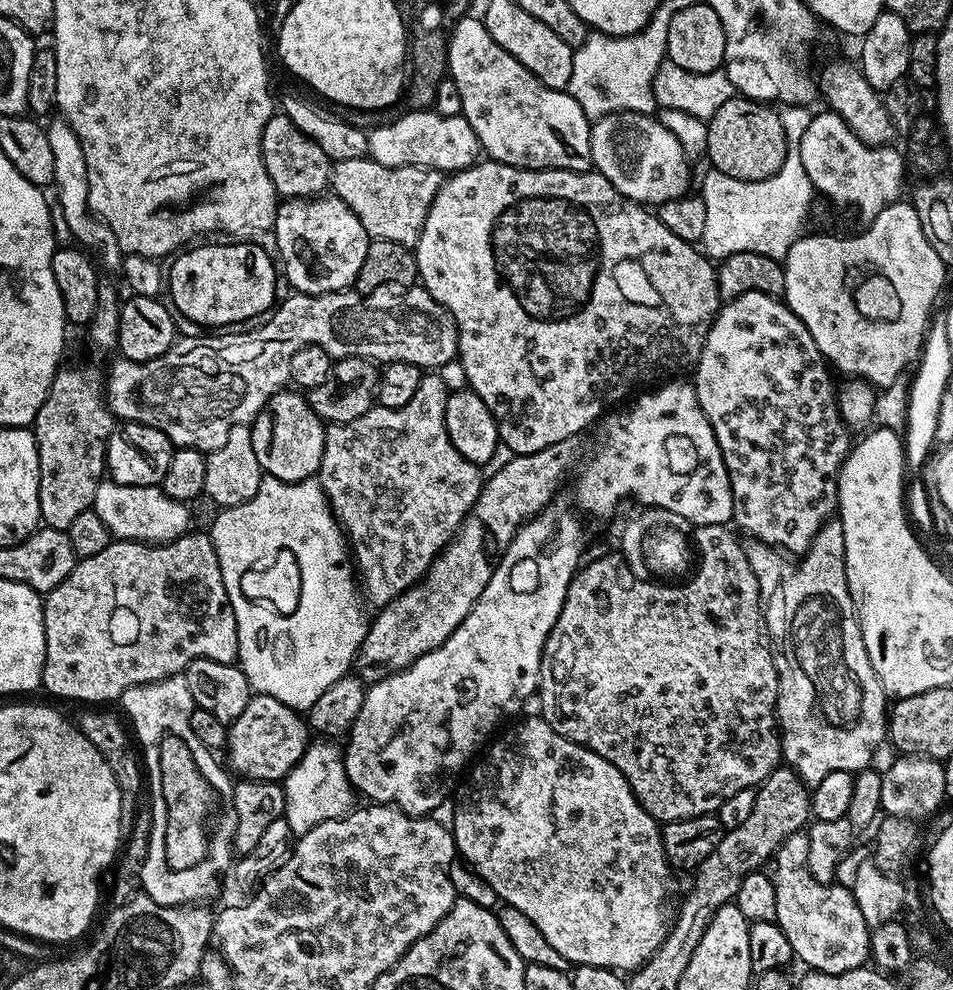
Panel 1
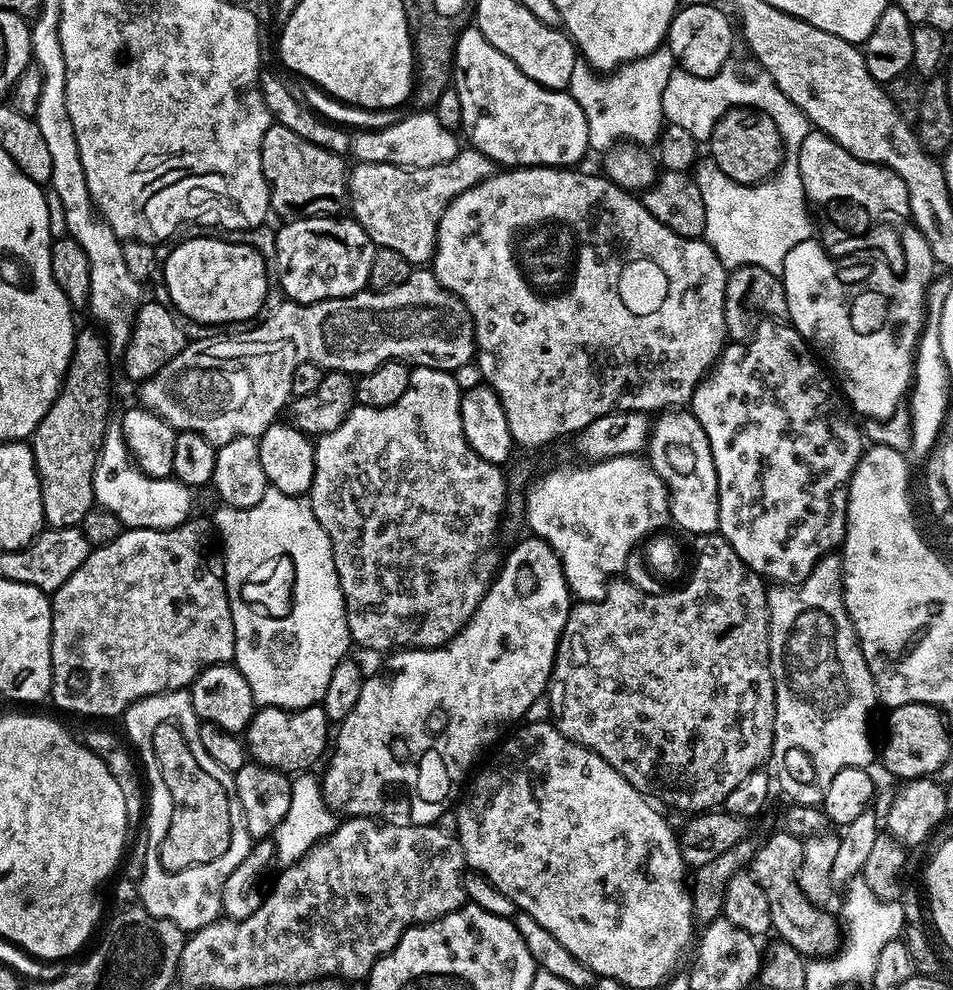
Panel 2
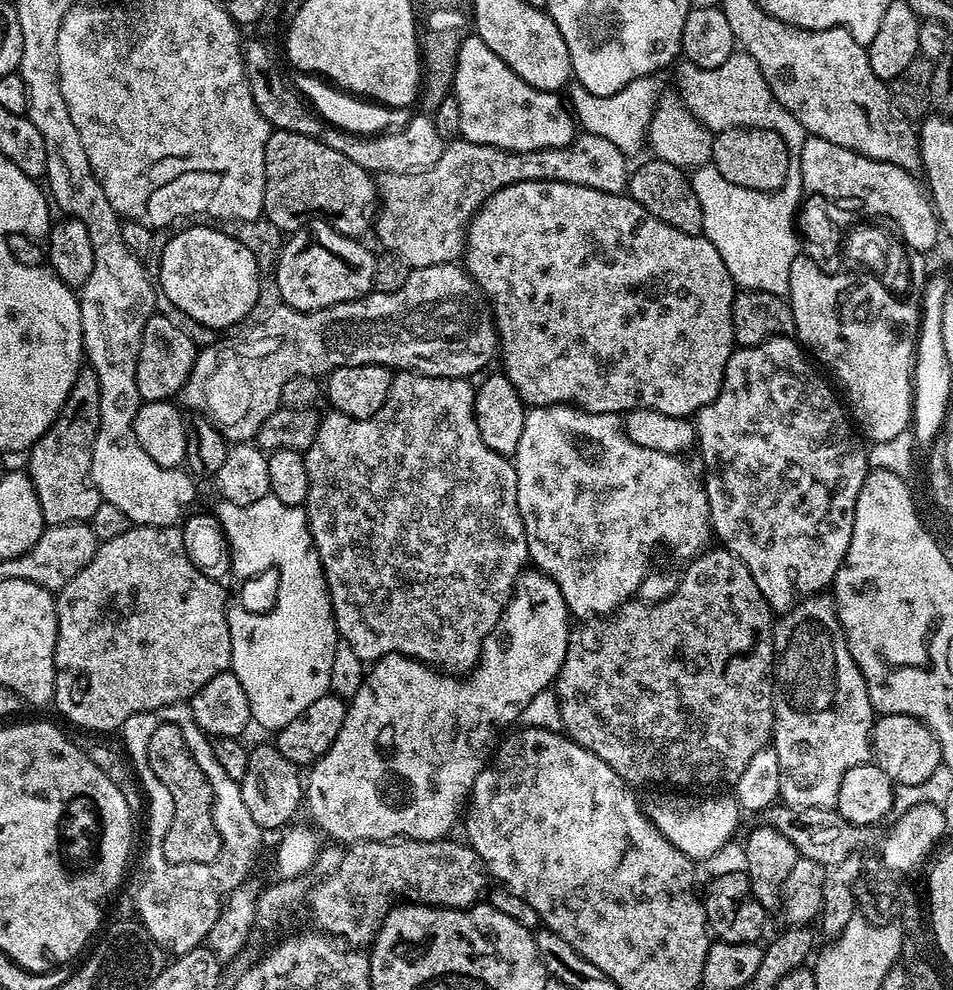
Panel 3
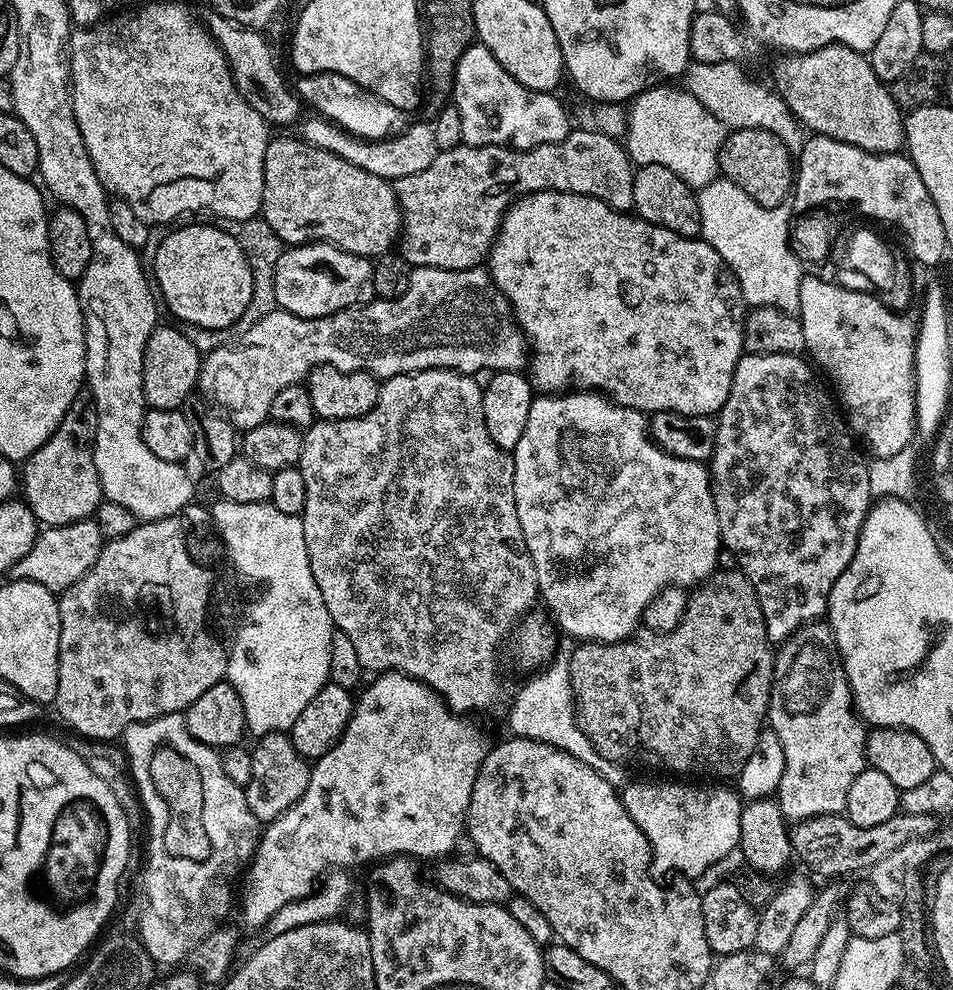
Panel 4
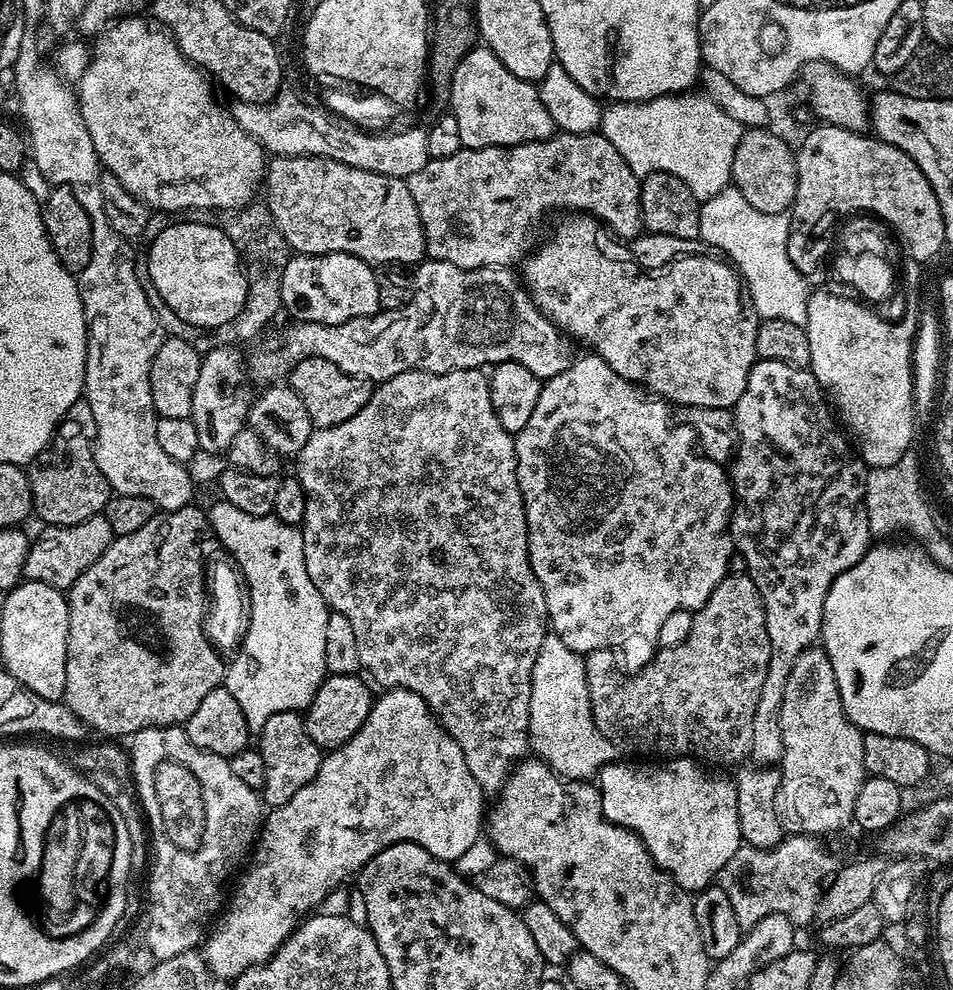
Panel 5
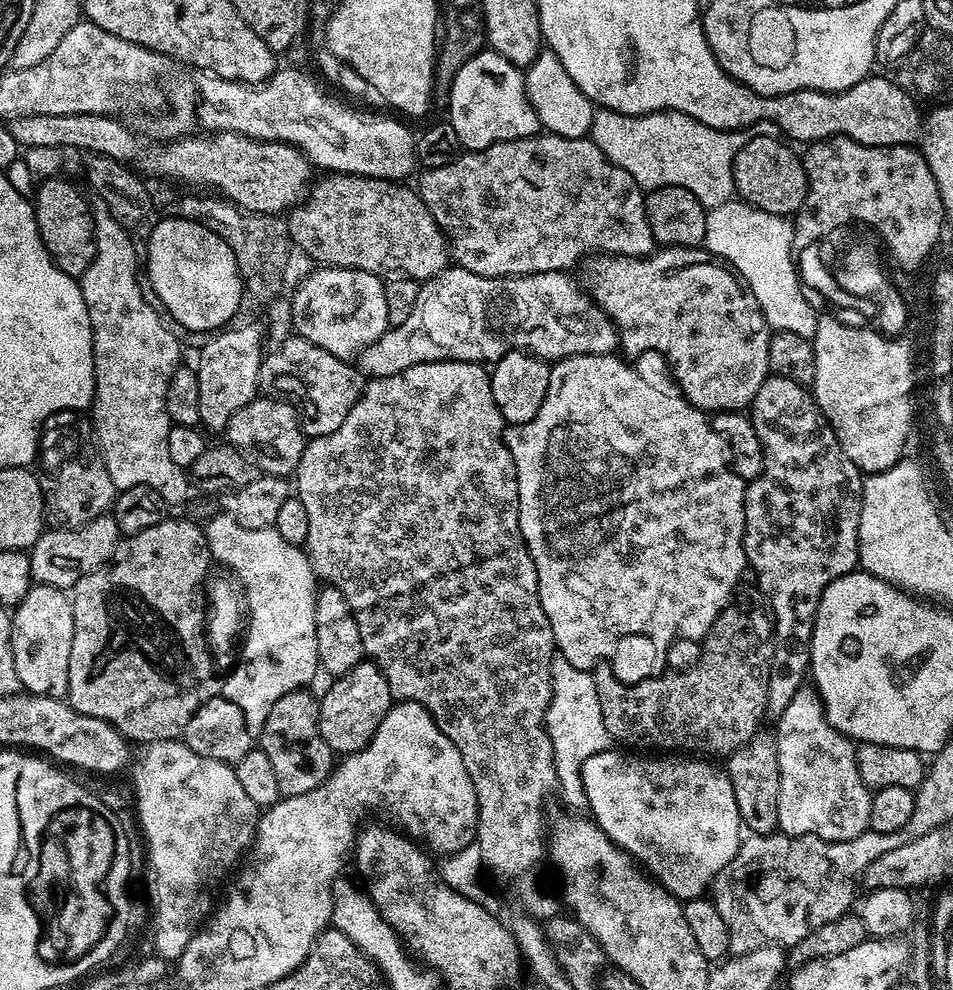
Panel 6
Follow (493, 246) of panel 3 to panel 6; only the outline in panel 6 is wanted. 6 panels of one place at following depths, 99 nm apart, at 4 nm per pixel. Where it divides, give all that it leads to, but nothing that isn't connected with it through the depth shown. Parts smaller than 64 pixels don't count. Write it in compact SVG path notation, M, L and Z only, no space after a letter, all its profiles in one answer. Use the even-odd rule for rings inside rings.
M663 246L657 247L651 256L600 254L595 257L596 276L586 277L582 284L614 322L625 357L636 356L639 352L661 352L684 399L705 414L739 412L751 405L762 382L768 380L772 332L758 302L739 275L727 263L712 258L700 260L703 256L706 256L703 247Z

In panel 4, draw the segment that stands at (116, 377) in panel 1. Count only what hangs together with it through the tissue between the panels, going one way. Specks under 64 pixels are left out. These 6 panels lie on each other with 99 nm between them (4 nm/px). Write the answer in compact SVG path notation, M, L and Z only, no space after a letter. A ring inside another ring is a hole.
M483 267L466 270L412 268L408 289L399 298L376 298L373 301L373 304L364 302L322 318L298 318L283 310L266 314L262 322L250 326L250 330L235 337L233 343L224 344L203 357L199 391L215 407L227 410L233 428L247 430L269 419L274 394L278 394L278 390L301 383L313 368L321 368L323 364L344 372L371 372L377 378L400 376L403 372L424 372L427 368L450 368L453 372L475 374L483 368L514 372L525 367L526 341L516 325L512 305Z

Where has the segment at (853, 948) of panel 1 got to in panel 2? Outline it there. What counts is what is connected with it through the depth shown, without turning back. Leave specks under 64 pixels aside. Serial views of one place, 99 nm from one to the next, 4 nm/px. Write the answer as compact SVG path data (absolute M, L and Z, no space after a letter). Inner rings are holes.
M777 830L764 845L761 843L757 847L750 871L770 901L770 918L775 935L794 946L794 950L801 952L805 958L827 958L841 947L842 928L833 913L832 917L830 913L824 912L828 910L811 904L798 886L796 875L802 862L803 845L801 837Z

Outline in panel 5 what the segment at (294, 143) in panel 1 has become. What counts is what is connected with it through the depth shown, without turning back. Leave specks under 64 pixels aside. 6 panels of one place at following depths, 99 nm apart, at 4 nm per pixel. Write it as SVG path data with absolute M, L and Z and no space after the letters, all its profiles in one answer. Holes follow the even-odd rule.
M277 156L269 159L266 164L266 192L267 188L267 210L274 218L282 238L286 238L289 249L293 253L302 256L321 256L322 254L341 252L356 256L373 266L415 266L425 259L422 218L418 218L418 206L414 206L414 198L410 198L407 179L386 174L374 174L370 170L358 170L358 166L346 166L346 162L338 162L334 158L325 156Z

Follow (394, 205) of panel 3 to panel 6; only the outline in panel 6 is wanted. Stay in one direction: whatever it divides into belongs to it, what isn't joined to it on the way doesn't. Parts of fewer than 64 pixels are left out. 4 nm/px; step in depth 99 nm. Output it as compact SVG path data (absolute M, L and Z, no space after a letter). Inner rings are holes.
M537 134L527 136L525 140L511 140L490 146L481 152L465 151L450 166L438 166L437 168L425 168L419 173L420 185L418 191L422 202L430 210L434 222L442 230L444 237L448 239L450 256L459 267L470 270L474 274L483 276L529 276L530 274L542 274L543 272L563 272L572 270L572 267L583 258L587 252L591 254L607 254L609 256L651 256L654 251L652 231L646 222L646 210L644 209L645 193L642 185L634 182L622 166L614 166L610 158L590 138L582 136L554 136L551 134Z

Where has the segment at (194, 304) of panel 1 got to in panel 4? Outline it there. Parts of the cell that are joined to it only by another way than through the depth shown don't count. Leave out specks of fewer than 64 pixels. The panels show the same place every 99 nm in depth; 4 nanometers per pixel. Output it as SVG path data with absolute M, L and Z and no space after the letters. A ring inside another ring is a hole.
M212 222L175 228L154 249L154 284L166 294L169 313L185 324L231 328L246 306L250 306L252 297L252 268L246 262L242 246Z

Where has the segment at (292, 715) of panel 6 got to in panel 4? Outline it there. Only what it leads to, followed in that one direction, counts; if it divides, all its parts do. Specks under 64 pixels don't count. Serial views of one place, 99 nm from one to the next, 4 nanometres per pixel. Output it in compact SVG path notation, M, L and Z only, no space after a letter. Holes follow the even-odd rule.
M267 732L255 743L256 748L251 749L254 774L250 774L250 782L243 788L244 797L257 820L271 822L278 819L287 808L293 808L298 798L302 798L308 785L310 764L292 745L291 735L284 732Z

